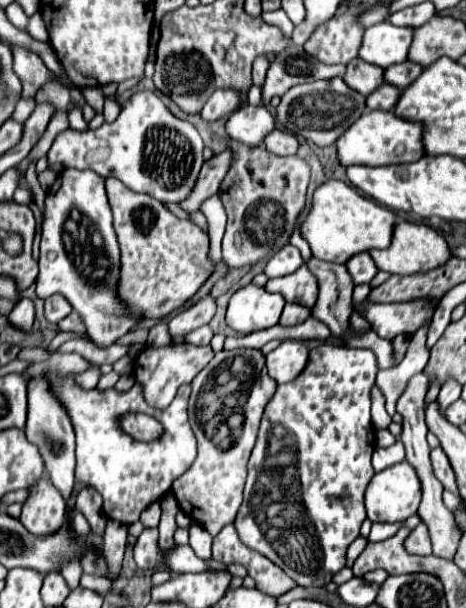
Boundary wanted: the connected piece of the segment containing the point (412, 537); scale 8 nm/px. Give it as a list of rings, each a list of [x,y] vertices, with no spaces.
[[[418,524],[406,538],[404,542],[406,552],[410,554],[432,554],[432,544],[428,538],[428,530],[424,524]]]

